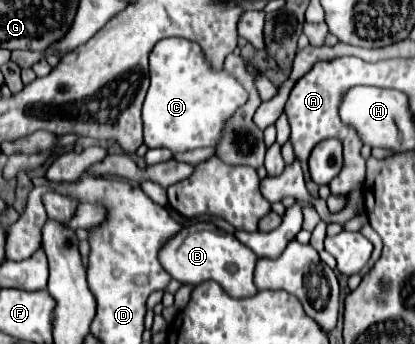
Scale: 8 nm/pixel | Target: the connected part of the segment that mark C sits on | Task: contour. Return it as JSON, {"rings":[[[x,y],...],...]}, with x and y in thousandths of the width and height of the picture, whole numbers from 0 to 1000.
{"rings":[[[443,110],[386,116],[361,151],[361,256],[342,320],[347,419],[405,430],[419,448],[496,424],[520,430],[549,349],[593,291],[598,267],[564,215],[540,198],[516,203],[477,128]]]}

